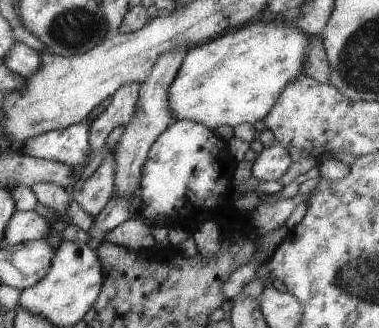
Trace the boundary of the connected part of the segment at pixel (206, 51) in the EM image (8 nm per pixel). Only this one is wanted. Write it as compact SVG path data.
M253 20L243 26L229 29L224 32L221 36L216 38L210 38L205 43L192 46L184 56L181 68L175 75L174 81L171 81L170 87L167 89L167 96L169 97L169 110L172 117L177 120L190 120L202 125L207 128L216 131L217 127L230 126L231 128L240 125L241 123L254 124L256 121L260 121L263 117L273 108L274 102L279 98L279 93L290 83L295 80L298 76L303 73L303 63L305 60L305 53L308 49L308 40L310 36L303 34L300 30L297 30L293 26L282 24L280 27L279 22L262 22L260 20Z

